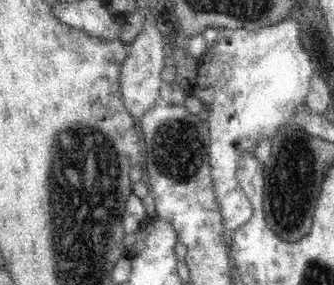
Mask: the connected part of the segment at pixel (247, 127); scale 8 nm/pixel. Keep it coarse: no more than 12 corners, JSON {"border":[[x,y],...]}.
{"border":[[302,23],[220,28],[189,92],[210,115],[224,240],[253,215],[239,157],[307,103]]}

